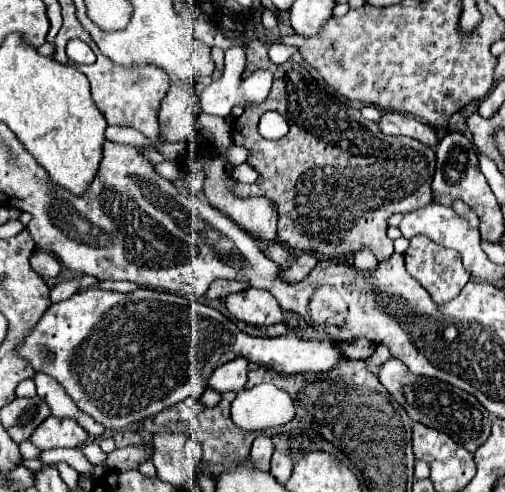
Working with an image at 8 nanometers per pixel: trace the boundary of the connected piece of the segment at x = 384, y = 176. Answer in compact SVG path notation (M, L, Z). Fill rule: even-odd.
M260 39L250 41L246 49L246 73L254 69L272 69L274 85L268 101L260 105L248 105L244 113L234 121L232 139L250 151L248 163L260 171L260 179L254 185L234 185L236 197L268 197L278 207L278 239L296 253L314 253L320 259L346 259L354 257L362 247L370 247L378 261L386 261L392 253L392 239L388 239L388 219L394 213L408 213L426 207L430 197L430 181L434 175L436 155L430 145L424 145L410 137L384 135L376 123L364 119L358 109L338 101L330 95L312 75L298 63L286 61L272 67L268 61L268 45ZM264 111L278 111L288 117L290 131L278 141L268 141L258 133L258 119Z

